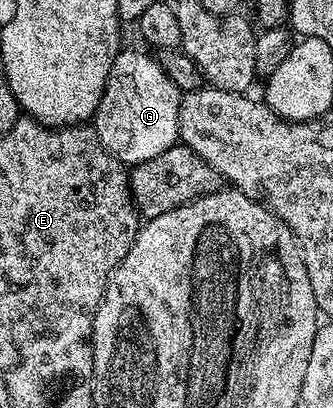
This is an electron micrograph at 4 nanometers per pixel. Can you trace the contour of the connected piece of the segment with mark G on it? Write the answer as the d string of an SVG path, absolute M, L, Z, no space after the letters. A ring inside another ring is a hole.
M128 46L118 51L95 117L101 145L126 166L163 154L163 150L178 143L181 131L183 93L161 68L160 62L145 52L136 52Z

